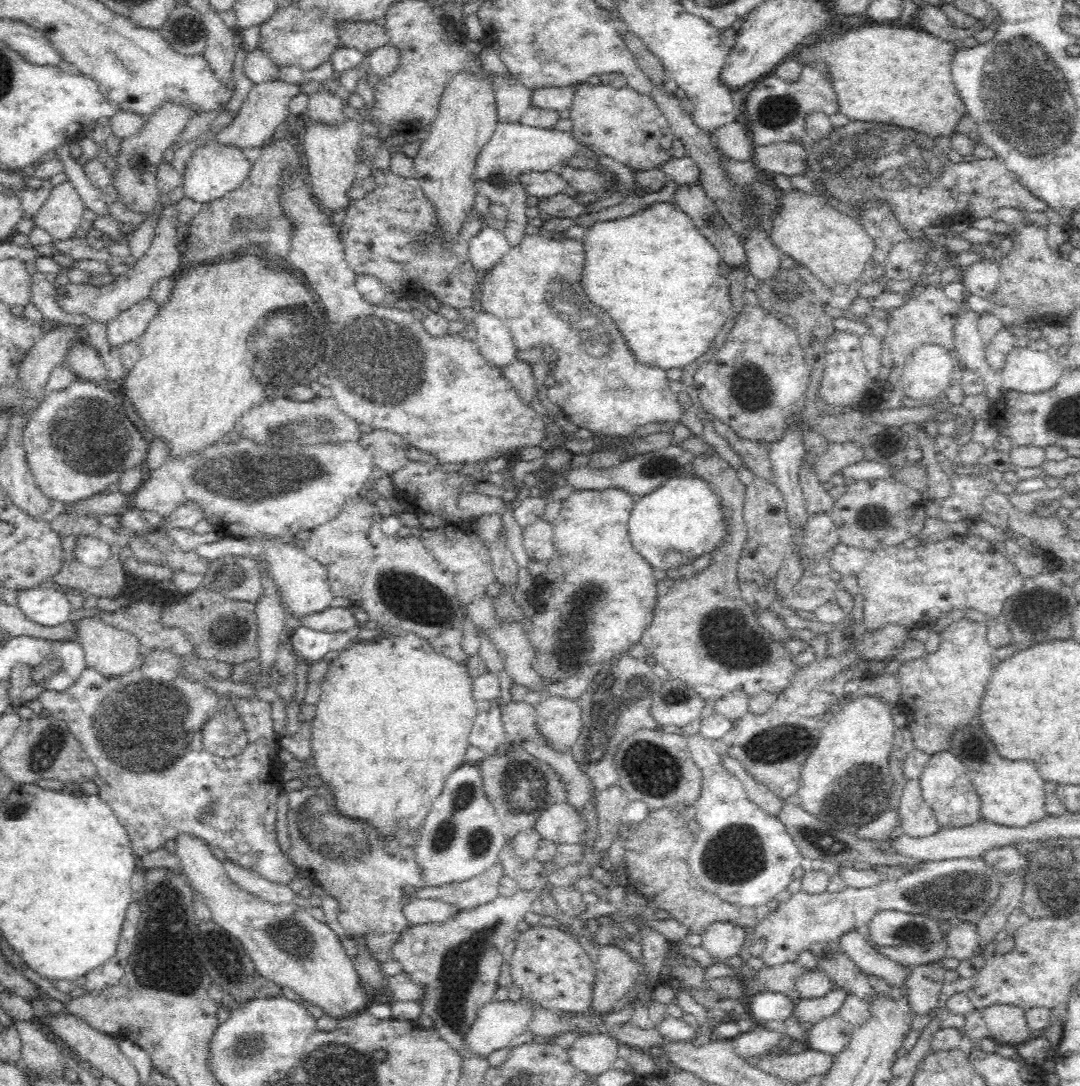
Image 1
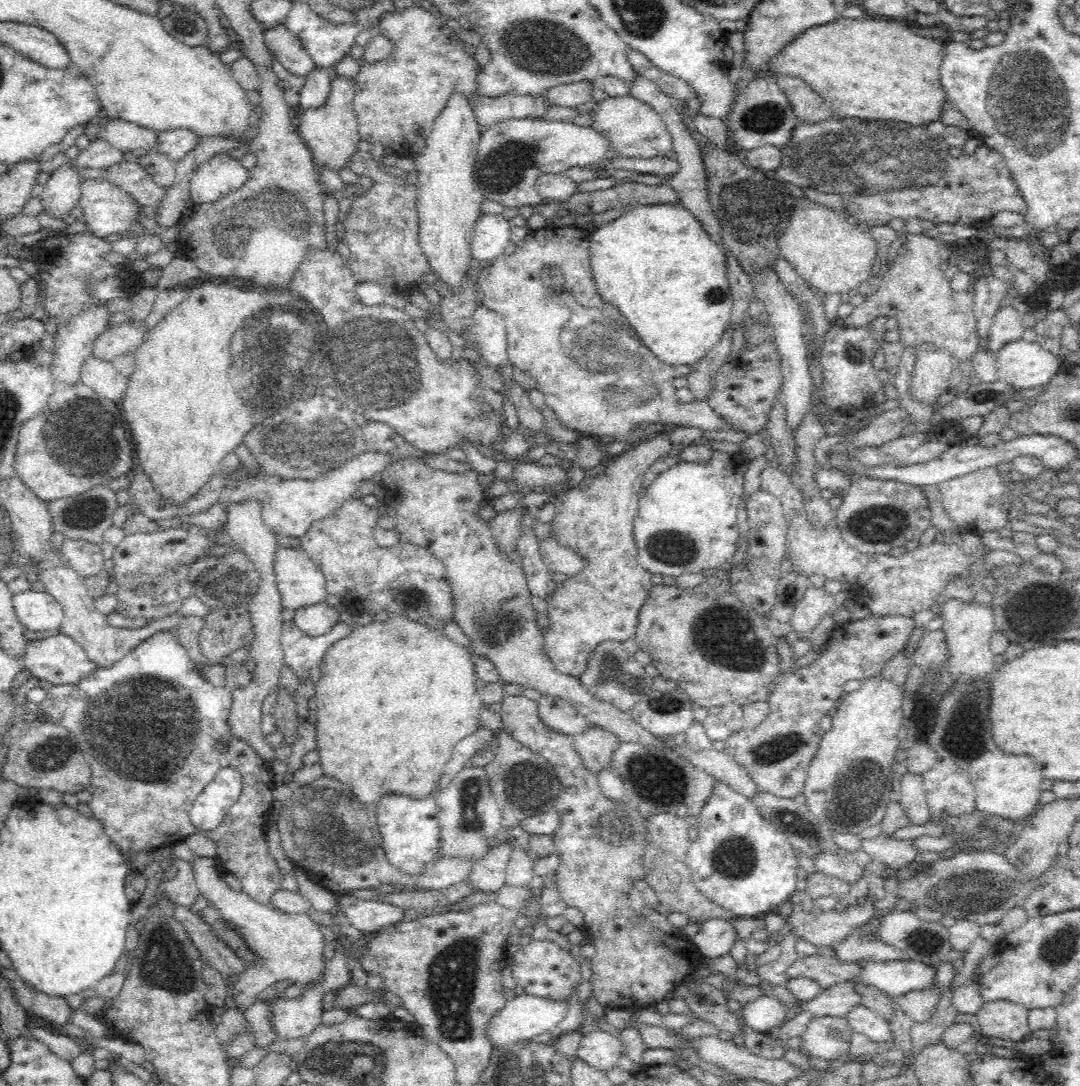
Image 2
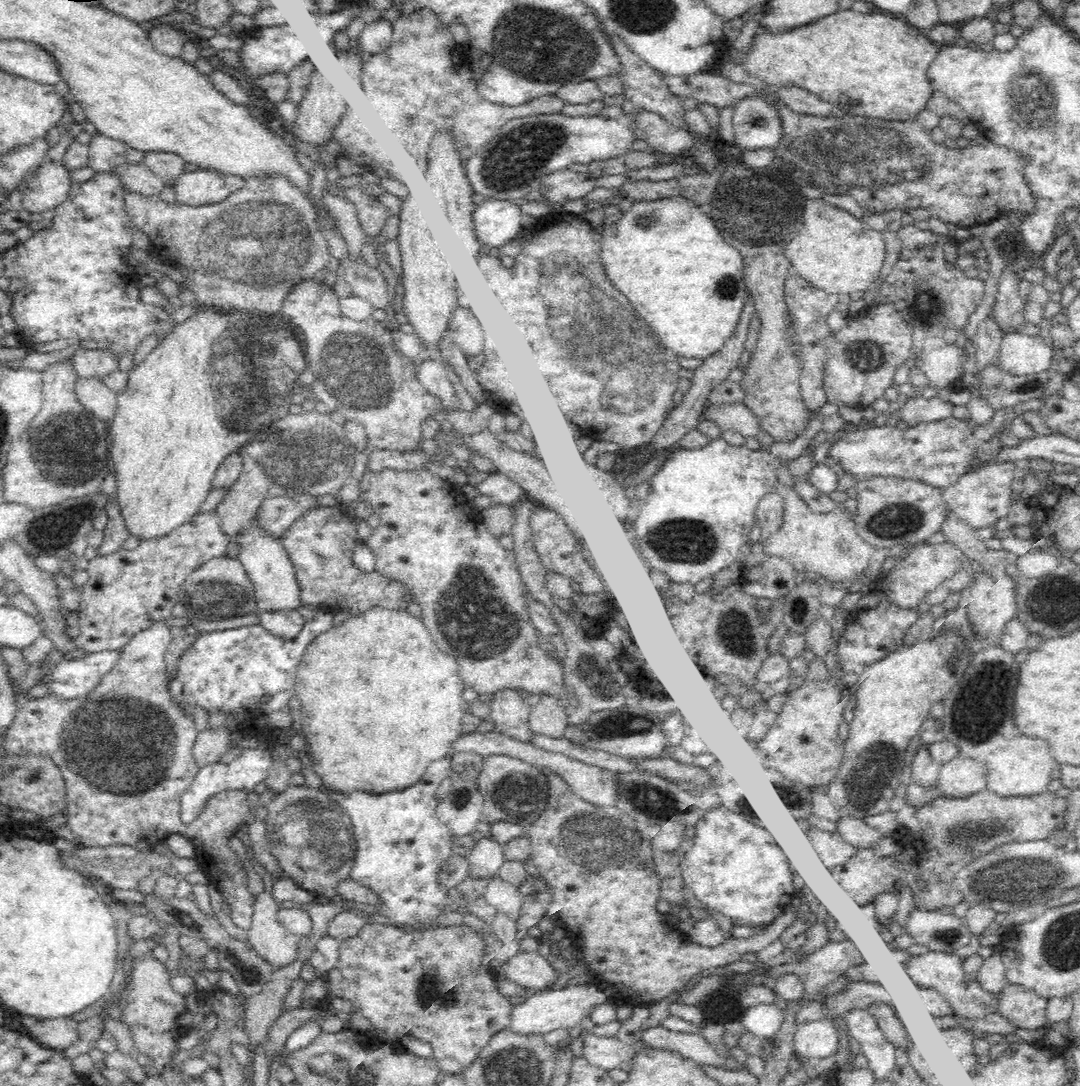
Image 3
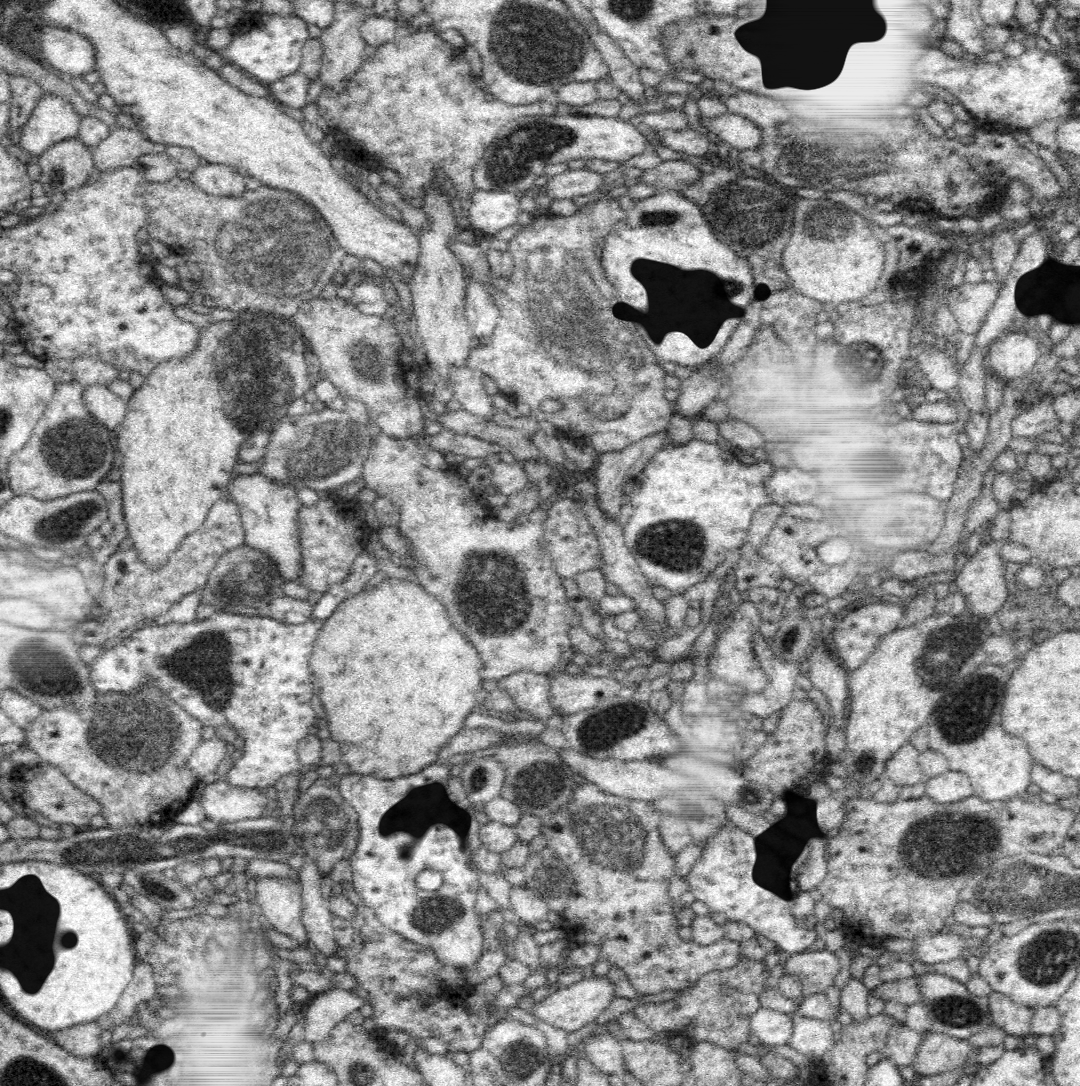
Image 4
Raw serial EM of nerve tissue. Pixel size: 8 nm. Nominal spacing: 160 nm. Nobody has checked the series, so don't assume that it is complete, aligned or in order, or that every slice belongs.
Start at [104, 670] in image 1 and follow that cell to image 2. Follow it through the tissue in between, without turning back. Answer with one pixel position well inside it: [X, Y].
[30, 517]

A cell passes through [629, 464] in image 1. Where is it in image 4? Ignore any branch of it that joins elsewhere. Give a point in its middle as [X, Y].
[508, 479]

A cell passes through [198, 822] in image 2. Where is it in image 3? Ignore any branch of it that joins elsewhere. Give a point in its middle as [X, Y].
[244, 773]

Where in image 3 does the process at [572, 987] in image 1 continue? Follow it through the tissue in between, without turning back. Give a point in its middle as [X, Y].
[532, 971]

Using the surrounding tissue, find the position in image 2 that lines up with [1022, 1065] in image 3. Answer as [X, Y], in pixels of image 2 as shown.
[1006, 1076]

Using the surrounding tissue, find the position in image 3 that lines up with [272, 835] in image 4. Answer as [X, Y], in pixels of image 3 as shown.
[256, 846]

